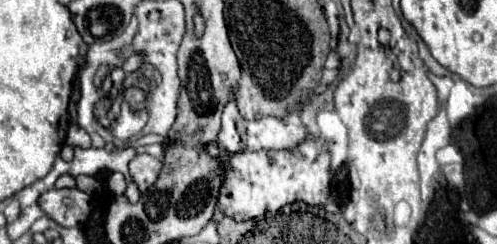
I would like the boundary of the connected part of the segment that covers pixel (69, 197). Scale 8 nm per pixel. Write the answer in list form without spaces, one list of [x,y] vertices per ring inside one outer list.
[[[51,189],[39,199],[43,211],[63,227],[77,227],[91,213],[89,195],[79,189]]]

